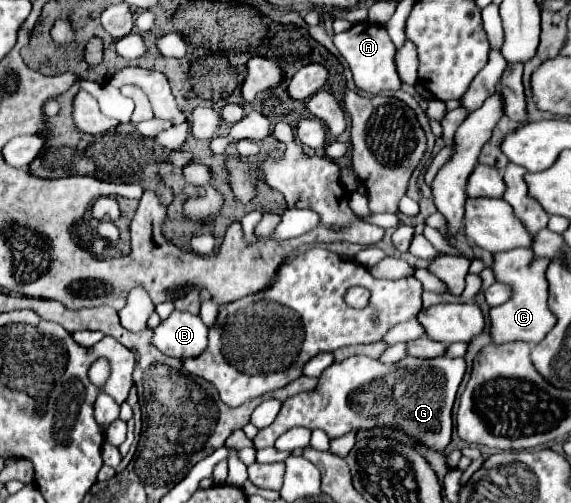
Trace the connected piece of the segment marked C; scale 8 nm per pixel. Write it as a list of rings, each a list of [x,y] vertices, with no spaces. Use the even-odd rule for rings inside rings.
[[[515,248],[507,252],[493,254],[493,272],[497,282],[505,282],[513,286],[513,298],[505,304],[491,308],[491,336],[495,344],[505,342],[527,342],[527,344],[539,344],[547,332],[555,326],[555,314],[551,314],[549,306],[545,304],[547,298],[547,270],[549,262],[547,258],[535,258],[533,250],[529,248]]]

